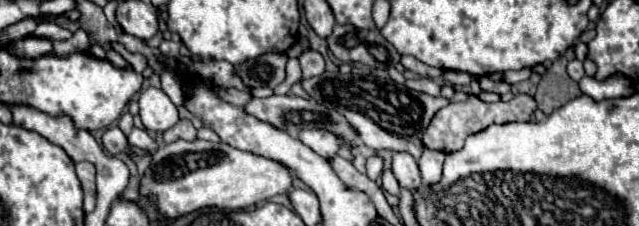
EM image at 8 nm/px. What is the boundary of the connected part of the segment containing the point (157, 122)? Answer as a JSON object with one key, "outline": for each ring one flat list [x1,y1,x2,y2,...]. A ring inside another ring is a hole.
{"outline":[[146,88,140,94,140,120,146,130,164,132,178,122,178,110,160,88]]}

